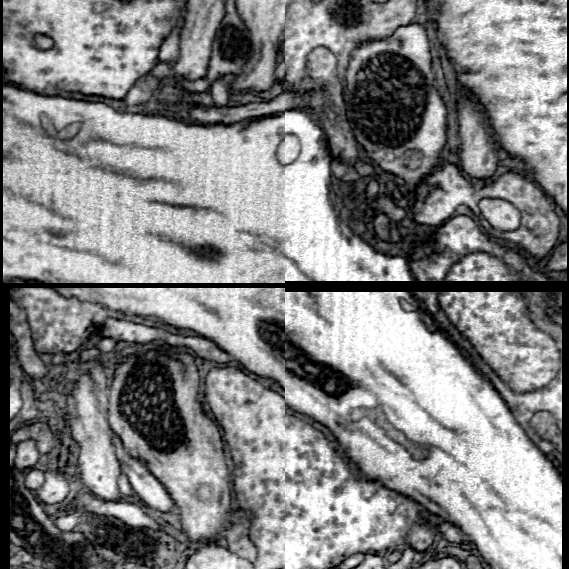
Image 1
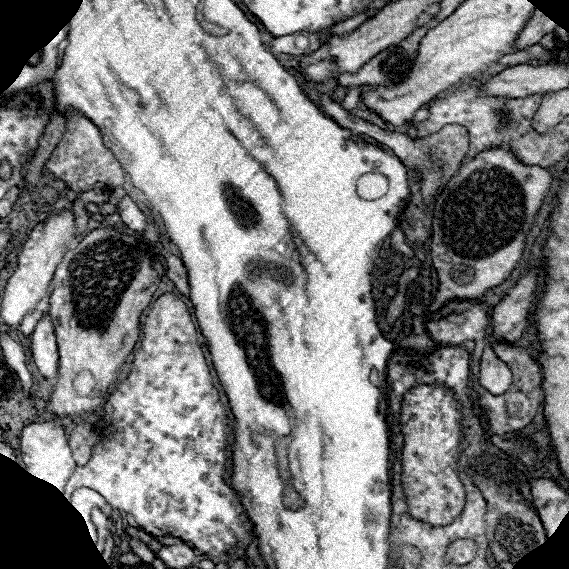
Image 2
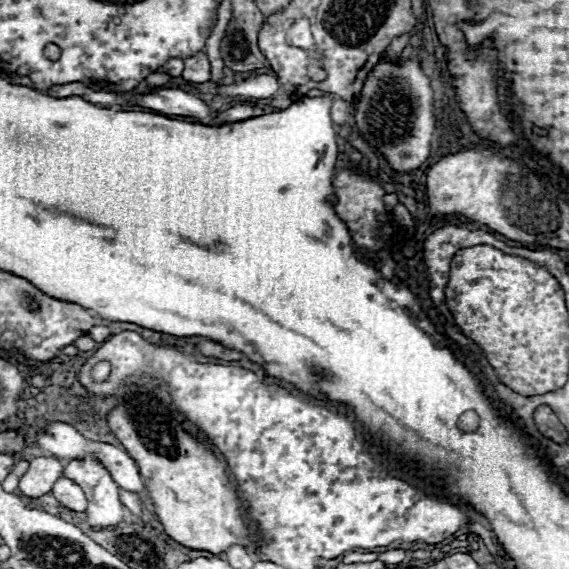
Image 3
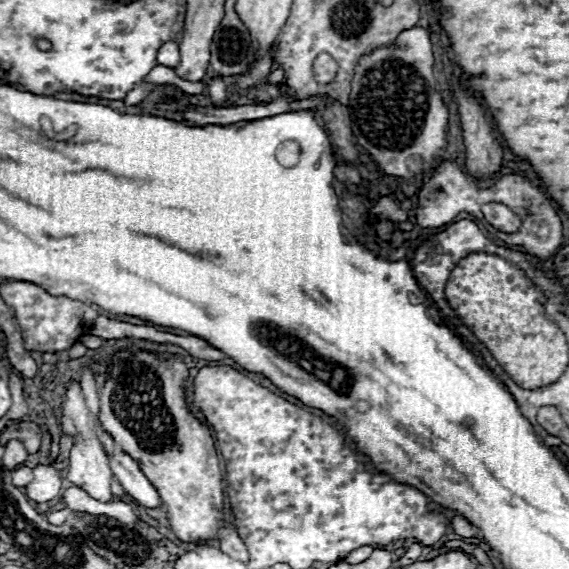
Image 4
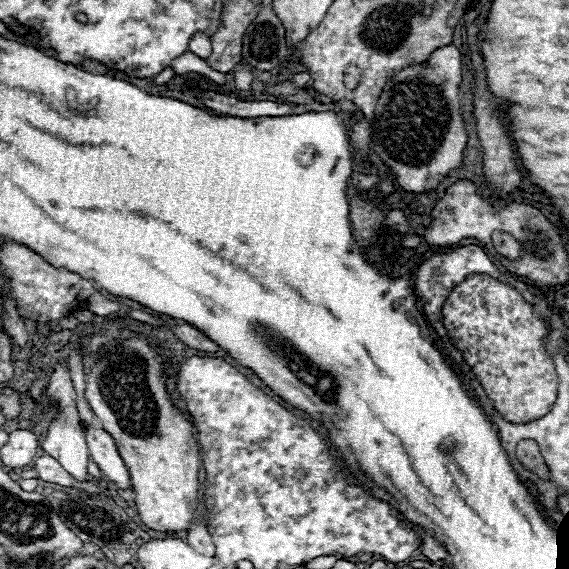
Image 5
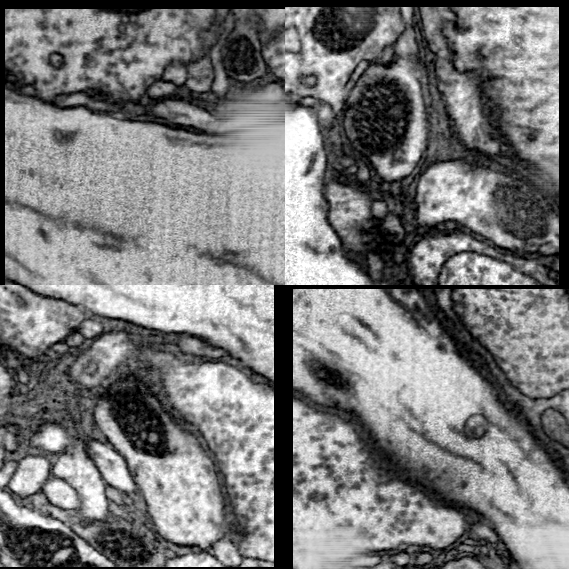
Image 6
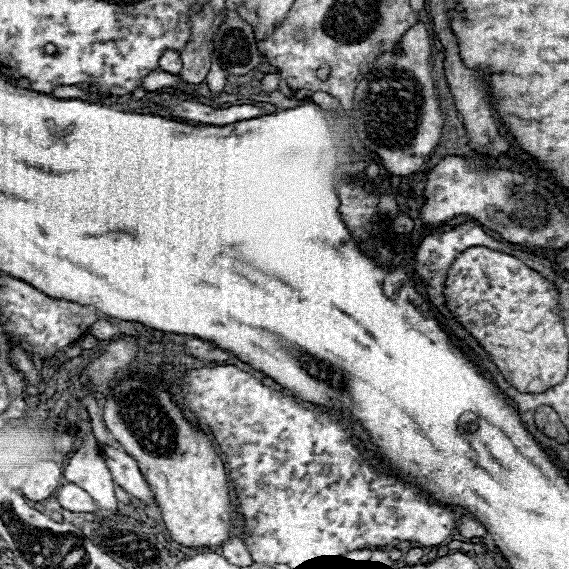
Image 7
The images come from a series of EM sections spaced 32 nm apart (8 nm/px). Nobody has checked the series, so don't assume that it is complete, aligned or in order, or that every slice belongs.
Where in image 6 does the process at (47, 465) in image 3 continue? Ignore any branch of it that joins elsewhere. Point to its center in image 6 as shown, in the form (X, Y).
(33, 471)

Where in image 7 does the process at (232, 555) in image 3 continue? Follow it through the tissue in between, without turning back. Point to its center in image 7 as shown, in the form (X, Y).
(236, 552)

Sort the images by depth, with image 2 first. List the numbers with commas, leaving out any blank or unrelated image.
2, 1, 4, 5, 7, 6, 3

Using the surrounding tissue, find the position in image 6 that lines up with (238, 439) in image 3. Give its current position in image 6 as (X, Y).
(227, 436)

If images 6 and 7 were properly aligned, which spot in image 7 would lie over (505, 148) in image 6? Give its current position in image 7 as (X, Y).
(515, 142)

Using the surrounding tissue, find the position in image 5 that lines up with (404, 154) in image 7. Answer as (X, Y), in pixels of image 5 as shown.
(420, 171)

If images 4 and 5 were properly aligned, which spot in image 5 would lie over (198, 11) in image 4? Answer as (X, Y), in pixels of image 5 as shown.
(235, 2)

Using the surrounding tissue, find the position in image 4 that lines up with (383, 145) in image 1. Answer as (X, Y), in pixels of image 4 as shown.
(385, 149)

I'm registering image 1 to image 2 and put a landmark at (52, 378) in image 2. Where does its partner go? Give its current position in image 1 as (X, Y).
(176, 508)

